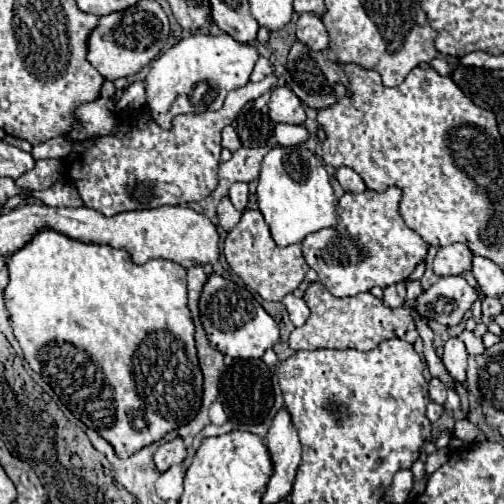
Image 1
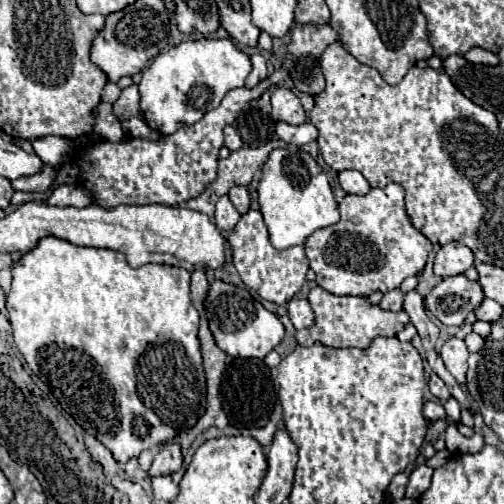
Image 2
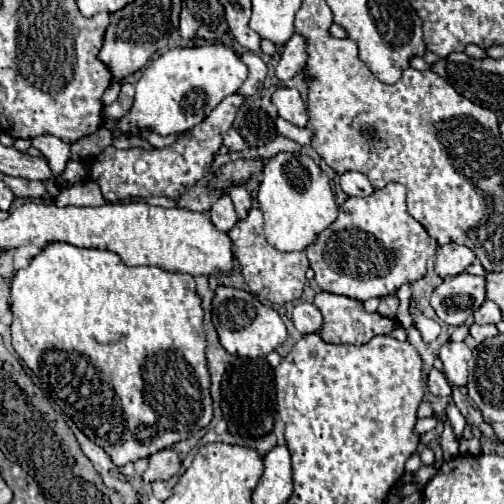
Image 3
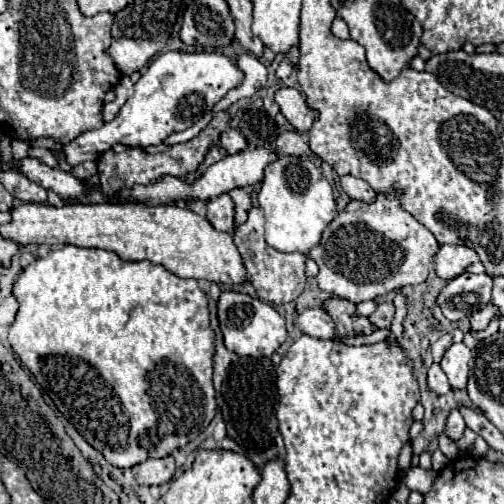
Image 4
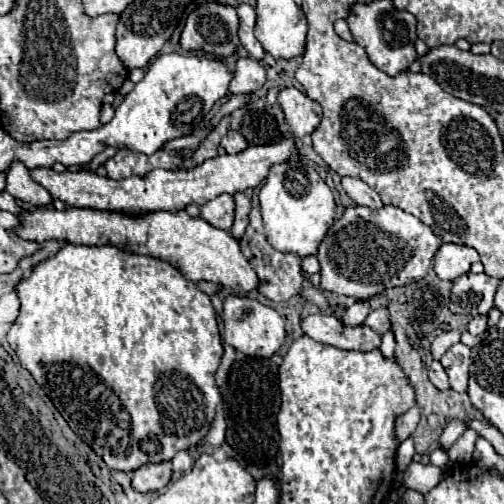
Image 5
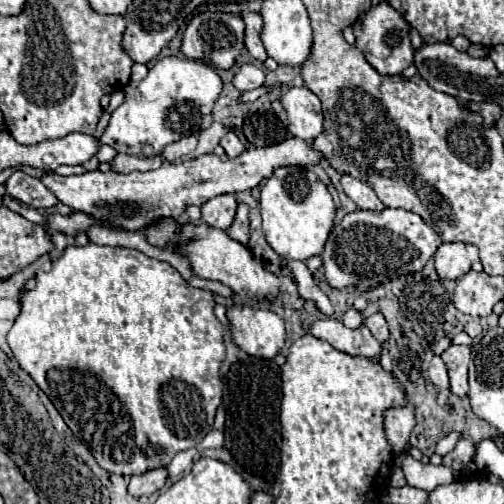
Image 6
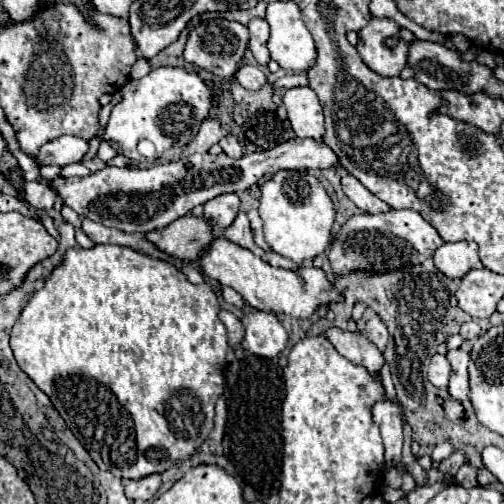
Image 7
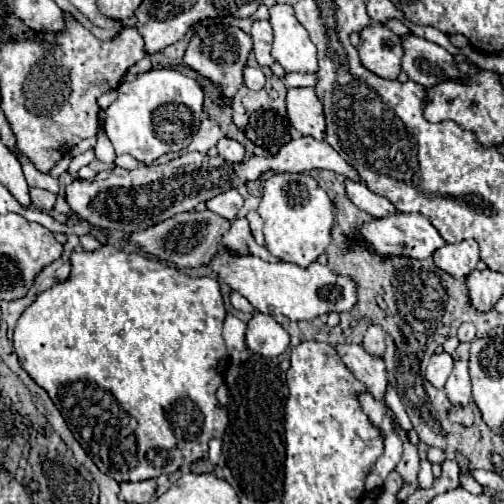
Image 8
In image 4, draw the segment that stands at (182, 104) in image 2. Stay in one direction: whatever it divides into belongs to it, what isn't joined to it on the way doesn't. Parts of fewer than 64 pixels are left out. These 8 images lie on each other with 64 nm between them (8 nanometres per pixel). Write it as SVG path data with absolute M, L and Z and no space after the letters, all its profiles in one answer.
M164 52L136 82L136 92L120 108L112 122L98 130L88 130L64 146L64 156L70 166L86 160L98 160L114 144L146 150L148 146L162 144L170 134L182 132L198 122L212 106L224 98L230 88L240 84L242 72L220 52Z

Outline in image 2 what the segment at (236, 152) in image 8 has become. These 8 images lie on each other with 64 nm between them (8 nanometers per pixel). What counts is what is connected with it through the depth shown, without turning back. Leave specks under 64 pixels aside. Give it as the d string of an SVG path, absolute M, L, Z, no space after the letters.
M228 126L228 128L224 130L224 144L226 144L230 150L238 150L238 148L242 146L242 138L240 138L240 134L238 134L232 126Z

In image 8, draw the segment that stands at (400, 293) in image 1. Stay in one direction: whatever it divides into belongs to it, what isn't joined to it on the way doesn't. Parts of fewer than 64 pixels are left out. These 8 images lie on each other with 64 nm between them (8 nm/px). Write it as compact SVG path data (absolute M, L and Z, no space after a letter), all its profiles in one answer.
M370 324L370 326L368 326L368 332L366 332L366 336L364 336L362 346L364 346L364 350L366 350L368 354L382 358L382 356L384 356L384 350L386 350L382 328L376 328L374 324Z

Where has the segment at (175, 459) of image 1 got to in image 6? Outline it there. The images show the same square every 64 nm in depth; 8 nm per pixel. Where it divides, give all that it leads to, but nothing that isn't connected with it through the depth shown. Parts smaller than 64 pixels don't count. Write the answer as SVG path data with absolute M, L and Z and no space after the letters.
M158 468L158 470L152 470L152 472L140 474L140 476L132 476L130 482L128 482L128 492L136 498L142 498L142 496L148 498L164 486L166 478L168 478L166 468Z

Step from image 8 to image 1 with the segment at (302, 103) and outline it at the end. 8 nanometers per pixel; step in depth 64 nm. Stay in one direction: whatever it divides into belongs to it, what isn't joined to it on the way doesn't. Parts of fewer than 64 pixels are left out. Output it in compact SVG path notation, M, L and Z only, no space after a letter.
M276 86L272 88L270 96L270 118L274 122L284 122L284 124L304 124L306 114L300 104L300 98L286 86Z

